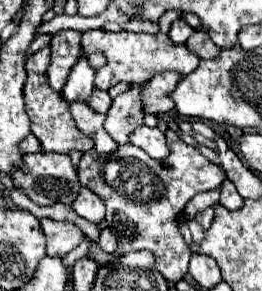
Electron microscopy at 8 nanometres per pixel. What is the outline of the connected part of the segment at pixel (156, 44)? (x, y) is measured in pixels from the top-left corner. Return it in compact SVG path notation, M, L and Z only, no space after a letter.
M89 31L83 33L83 51L85 55L103 53L107 57L107 65L101 67L95 75L95 87L107 91L119 81L149 81L153 75L177 69L183 75L189 75L197 69L199 57L187 49L187 45L175 45L167 33L133 33L133 31L121 31L121 33L109 33L109 31Z

